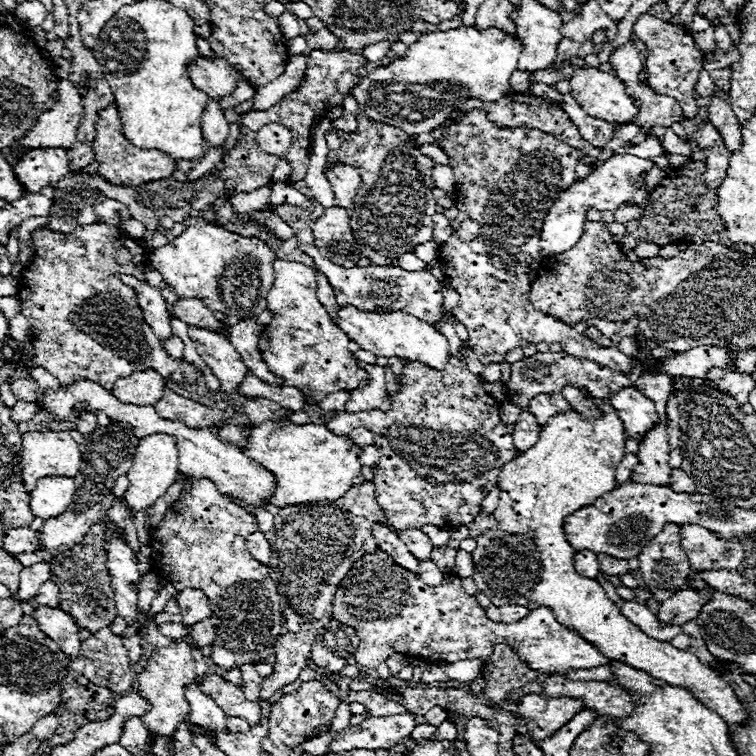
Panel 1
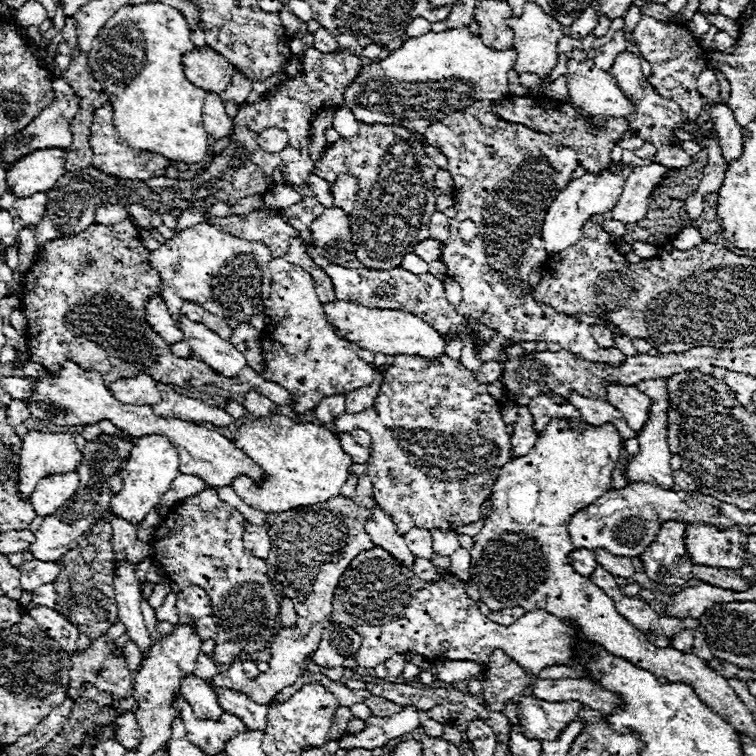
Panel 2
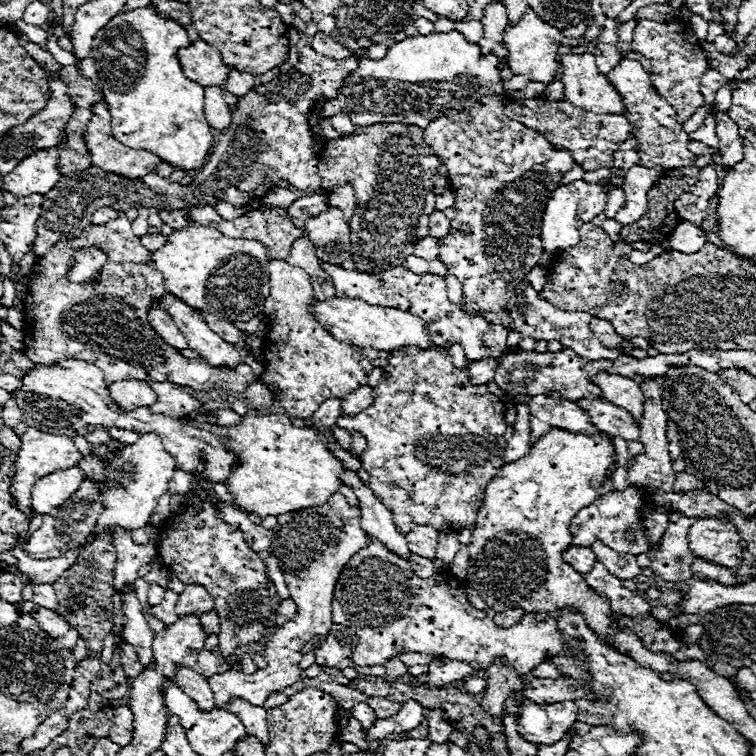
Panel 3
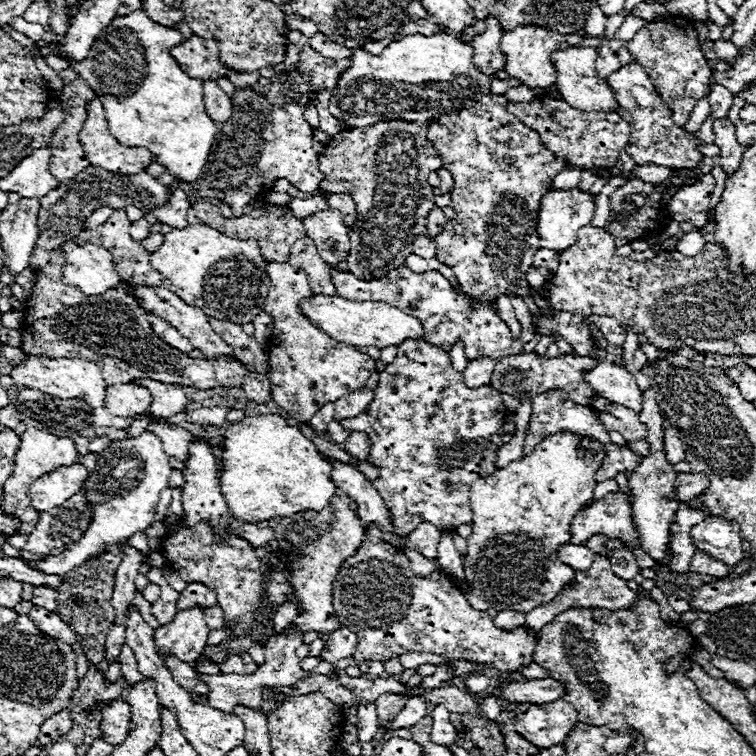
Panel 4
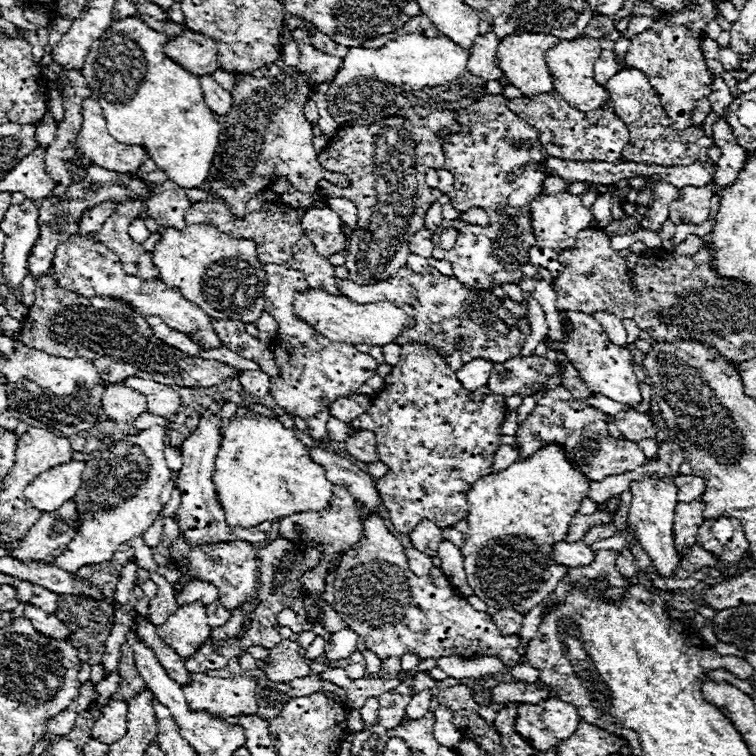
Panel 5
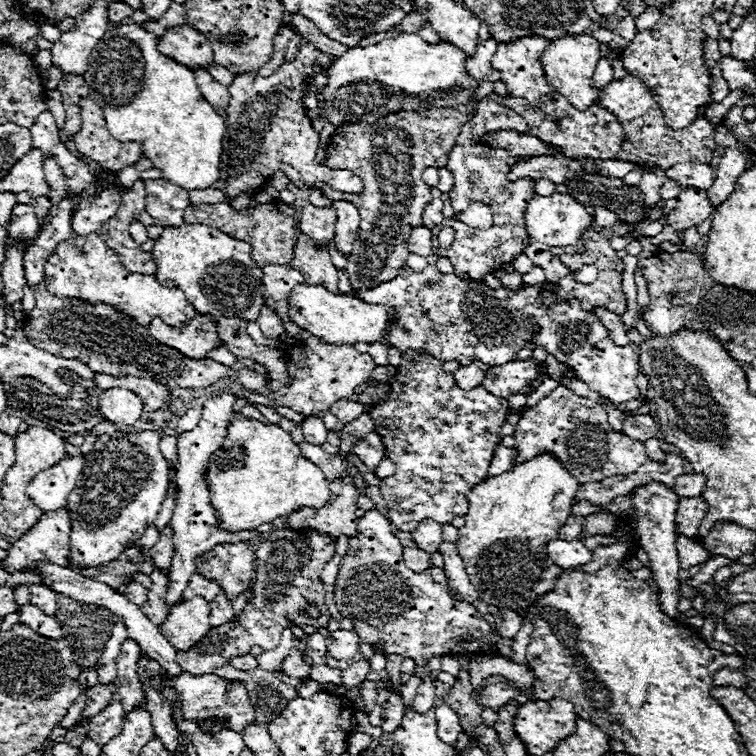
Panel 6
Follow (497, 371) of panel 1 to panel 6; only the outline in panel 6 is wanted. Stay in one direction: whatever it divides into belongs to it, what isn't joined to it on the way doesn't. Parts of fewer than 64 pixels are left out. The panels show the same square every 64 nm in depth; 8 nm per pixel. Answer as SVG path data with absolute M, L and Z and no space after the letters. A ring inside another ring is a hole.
M472 362L472 364L468 364L468 366L460 366L460 368L454 372L454 380L456 380L456 384L460 384L460 388L472 390L472 388L476 388L476 386L482 386L488 368L490 368L490 366L484 364L484 362Z

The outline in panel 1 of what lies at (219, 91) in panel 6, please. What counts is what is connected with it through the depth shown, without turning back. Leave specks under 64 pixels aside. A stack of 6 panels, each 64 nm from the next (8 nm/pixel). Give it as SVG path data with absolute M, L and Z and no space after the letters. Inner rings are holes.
M208 100L202 112L202 136L210 148L222 148L230 134L230 126L216 100Z

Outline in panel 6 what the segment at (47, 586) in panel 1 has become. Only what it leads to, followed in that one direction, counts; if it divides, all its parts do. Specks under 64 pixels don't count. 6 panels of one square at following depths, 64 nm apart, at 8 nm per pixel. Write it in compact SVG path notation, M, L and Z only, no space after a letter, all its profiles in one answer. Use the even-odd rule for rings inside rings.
M32 584L30 586L30 604L38 606L42 612L48 612L48 616L54 616L56 610L58 610L56 598L58 598L58 594L48 590L42 584Z

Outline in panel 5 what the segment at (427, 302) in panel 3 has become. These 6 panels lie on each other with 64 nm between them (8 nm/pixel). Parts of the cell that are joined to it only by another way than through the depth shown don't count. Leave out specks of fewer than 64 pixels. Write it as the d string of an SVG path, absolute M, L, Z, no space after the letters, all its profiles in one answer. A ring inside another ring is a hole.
M402 266L388 280L380 280L370 286L354 284L352 280L342 280L338 276L334 282L350 300L360 304L392 302L408 316L416 318L416 328L404 332L404 336L398 340L400 346L408 340L416 340L434 346L442 356L450 356L458 348L464 362L486 358L494 364L500 364L512 356L518 356L522 344L526 342L524 334L516 326L518 318L528 314L526 302L516 304L506 298L506 302L502 304L494 294L466 290L454 276L442 276L436 268L428 268L424 274L416 274L410 268Z

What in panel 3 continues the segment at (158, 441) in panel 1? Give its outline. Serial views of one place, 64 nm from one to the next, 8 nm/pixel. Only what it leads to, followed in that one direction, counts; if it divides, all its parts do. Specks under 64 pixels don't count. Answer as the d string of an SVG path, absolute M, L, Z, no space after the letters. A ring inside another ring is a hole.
M140 434L136 444L122 446L120 456L104 466L108 482L100 482L100 488L104 488L104 512L96 522L96 530L114 530L116 526L124 526L128 530L142 528L158 506L160 496L166 494L168 480L174 472L176 458L164 450L164 444L156 434Z

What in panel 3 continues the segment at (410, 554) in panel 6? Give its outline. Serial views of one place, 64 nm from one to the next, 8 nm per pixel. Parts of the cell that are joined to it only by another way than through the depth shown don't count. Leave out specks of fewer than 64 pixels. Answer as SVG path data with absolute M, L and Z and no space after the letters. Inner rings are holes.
M412 554L410 564L412 564L412 572L416 572L416 576L420 576L420 578L430 578L436 574L436 568L434 568L432 560L428 560L428 558Z

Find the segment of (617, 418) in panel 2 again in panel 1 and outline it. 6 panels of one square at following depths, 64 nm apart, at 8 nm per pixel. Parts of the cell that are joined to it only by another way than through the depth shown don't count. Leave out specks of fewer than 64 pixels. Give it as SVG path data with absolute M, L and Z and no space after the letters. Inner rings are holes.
M572 384L564 386L562 396L568 400L568 404L570 404L576 412L584 414L586 418L598 418L598 416L602 414L602 412L600 412L600 408L598 408L598 406L594 406L592 402L588 402L588 400L582 396L582 392L580 392L576 386L572 386Z

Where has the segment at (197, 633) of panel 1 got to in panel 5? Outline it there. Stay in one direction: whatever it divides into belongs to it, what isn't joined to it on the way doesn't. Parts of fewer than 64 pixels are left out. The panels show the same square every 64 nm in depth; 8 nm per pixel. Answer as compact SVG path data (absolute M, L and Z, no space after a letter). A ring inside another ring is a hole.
M216 600L216 604L208 604L206 614L208 614L208 626L210 628L224 626L230 620L230 612L220 604L220 600Z

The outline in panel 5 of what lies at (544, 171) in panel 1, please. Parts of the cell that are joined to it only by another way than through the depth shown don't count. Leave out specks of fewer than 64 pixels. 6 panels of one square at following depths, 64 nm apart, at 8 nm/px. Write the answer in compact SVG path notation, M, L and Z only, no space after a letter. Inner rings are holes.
M486 94L476 104L458 110L456 122L460 130L448 136L448 142L442 144L446 162L444 168L454 174L454 188L448 192L450 204L458 212L466 212L470 208L482 208L490 218L490 226L470 226L464 220L444 220L440 228L434 232L434 258L448 260L454 268L454 276L470 290L492 290L492 286L502 284L520 284L524 280L522 266L528 262L528 250L536 244L536 236L532 232L530 204L540 196L542 182L550 176L540 166L548 158L544 152L538 132L520 120L514 112L506 108L506 98L502 94L490 96ZM516 142L526 142L528 146L516 146ZM508 176L514 176L510 180ZM448 228L458 230L458 238L454 248L442 250L440 234Z

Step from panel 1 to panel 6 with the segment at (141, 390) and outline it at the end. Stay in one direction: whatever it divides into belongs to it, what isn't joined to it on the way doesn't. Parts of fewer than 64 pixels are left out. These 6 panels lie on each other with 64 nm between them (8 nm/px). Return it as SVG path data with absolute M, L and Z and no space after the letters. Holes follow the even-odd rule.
M110 388L100 394L102 418L116 424L134 424L142 412L144 404L138 394L126 388Z

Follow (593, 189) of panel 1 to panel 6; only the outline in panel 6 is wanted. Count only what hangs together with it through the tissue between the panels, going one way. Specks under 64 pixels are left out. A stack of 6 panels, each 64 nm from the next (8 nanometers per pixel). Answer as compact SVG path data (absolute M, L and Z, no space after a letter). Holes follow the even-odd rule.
M552 194L552 196L534 196L528 202L524 212L528 236L534 242L542 242L548 246L576 246L580 234L592 224L592 214L584 210L580 202L576 202L570 194Z

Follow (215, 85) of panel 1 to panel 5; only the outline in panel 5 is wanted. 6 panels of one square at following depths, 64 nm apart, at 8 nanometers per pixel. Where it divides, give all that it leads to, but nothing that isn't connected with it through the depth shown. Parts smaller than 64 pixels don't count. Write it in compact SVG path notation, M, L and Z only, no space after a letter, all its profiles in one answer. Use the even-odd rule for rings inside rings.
M190 30L178 34L176 40L166 44L164 54L172 56L172 60L176 60L194 76L212 76L220 68L216 60L216 42L204 34L196 34Z

